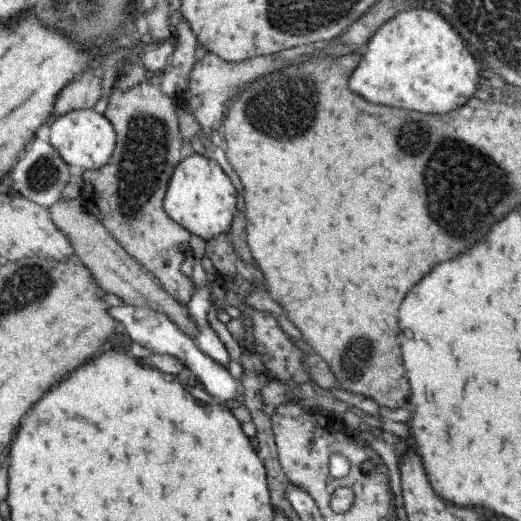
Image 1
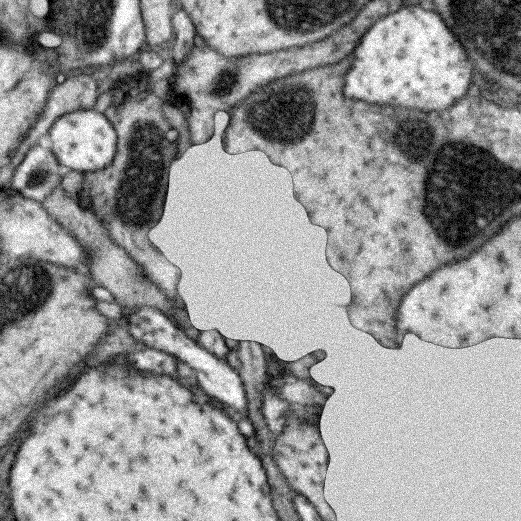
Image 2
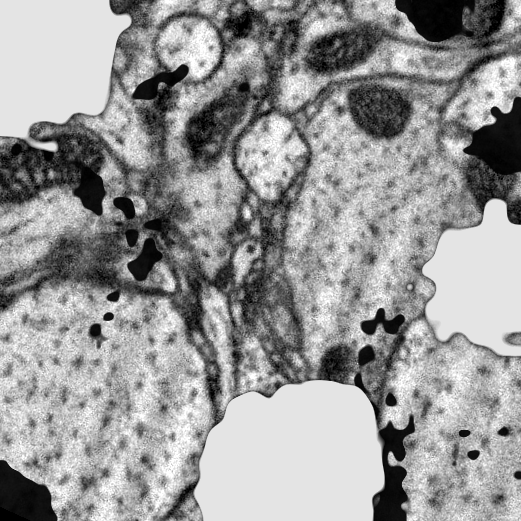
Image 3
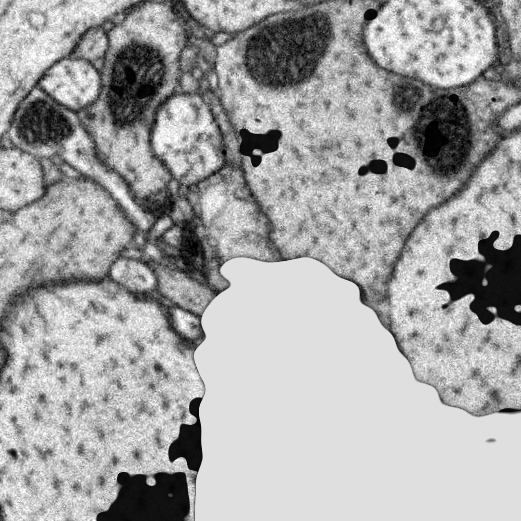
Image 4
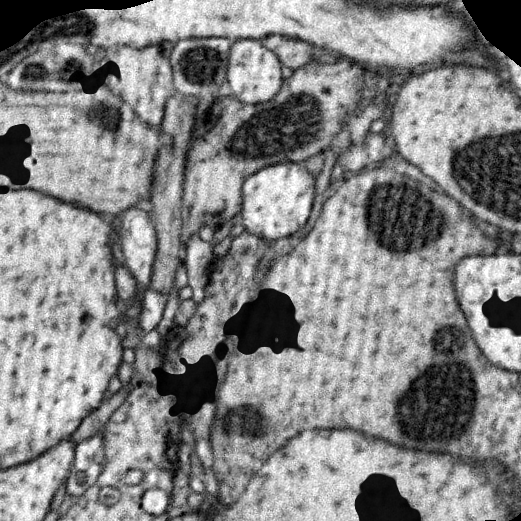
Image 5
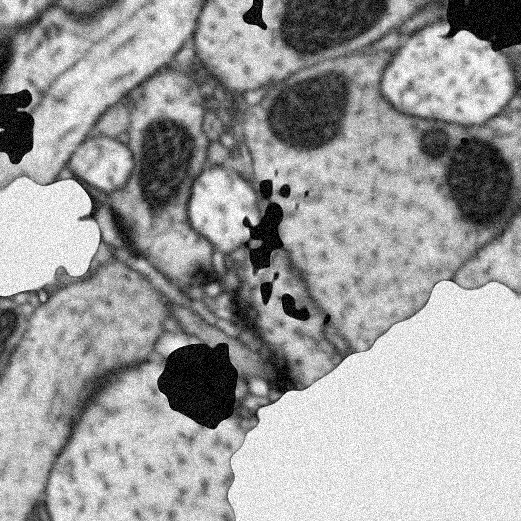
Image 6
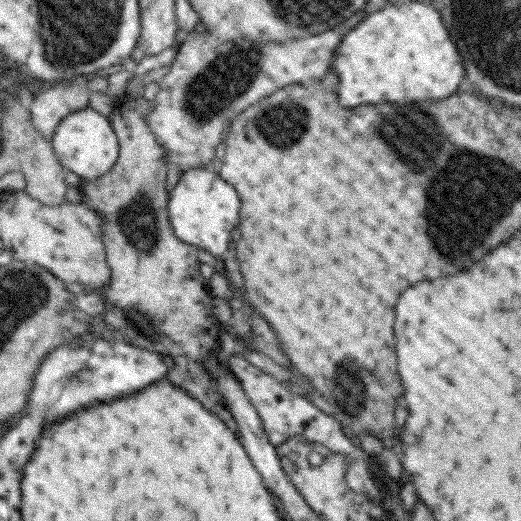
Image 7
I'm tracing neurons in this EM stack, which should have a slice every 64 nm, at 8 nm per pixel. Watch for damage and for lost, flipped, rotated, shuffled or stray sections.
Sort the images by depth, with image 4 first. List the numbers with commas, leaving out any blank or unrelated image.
4, 6, 5, 1, 2, 3, 7

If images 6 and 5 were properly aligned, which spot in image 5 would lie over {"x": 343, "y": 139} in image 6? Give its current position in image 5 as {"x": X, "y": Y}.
{"x": 403, "y": 259}

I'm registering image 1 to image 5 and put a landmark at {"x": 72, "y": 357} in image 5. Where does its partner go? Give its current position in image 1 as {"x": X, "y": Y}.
{"x": 206, "y": 450}

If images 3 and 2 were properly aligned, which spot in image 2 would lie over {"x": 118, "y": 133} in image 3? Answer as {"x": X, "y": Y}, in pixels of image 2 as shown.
{"x": 54, "y": 249}

